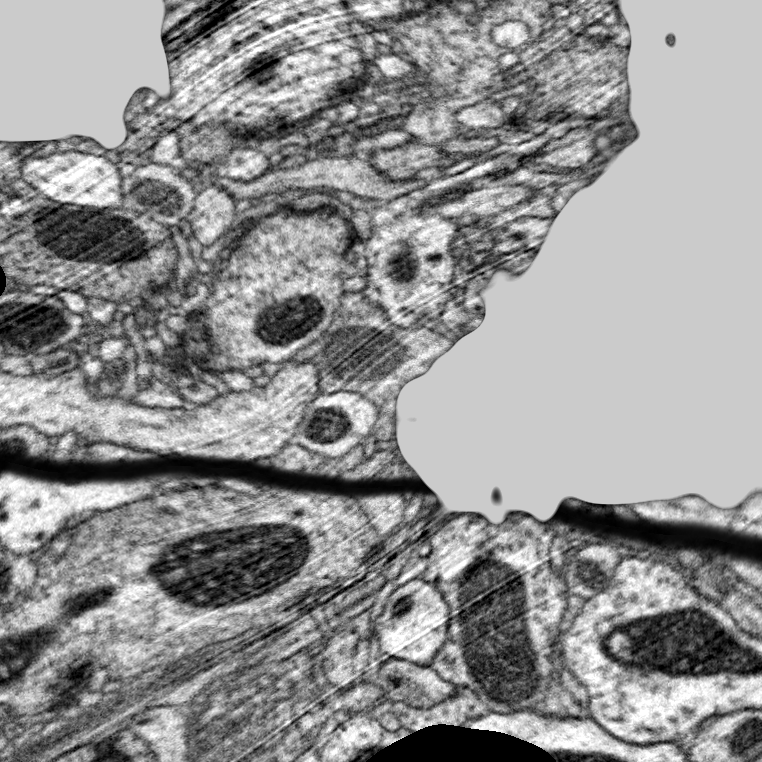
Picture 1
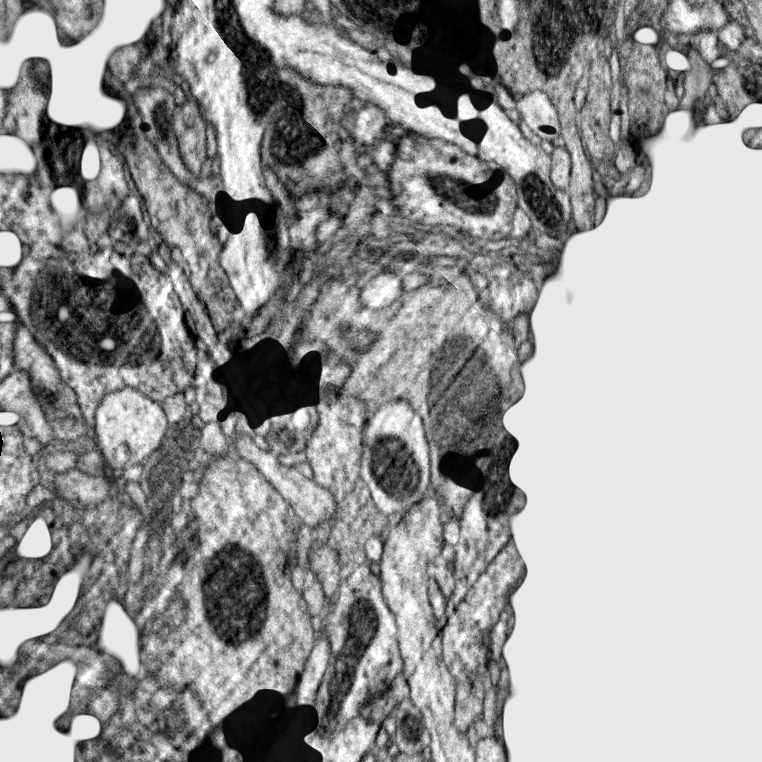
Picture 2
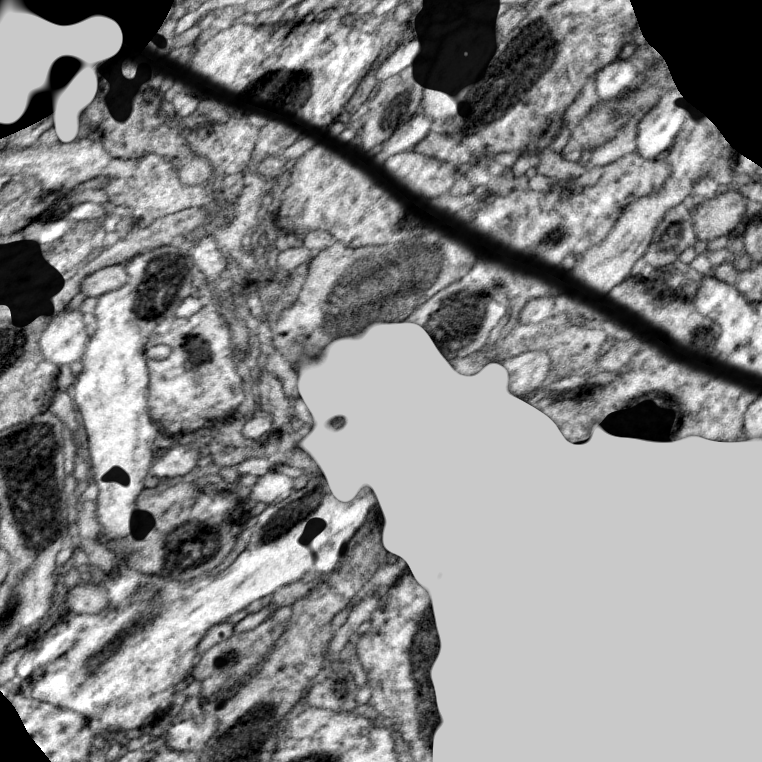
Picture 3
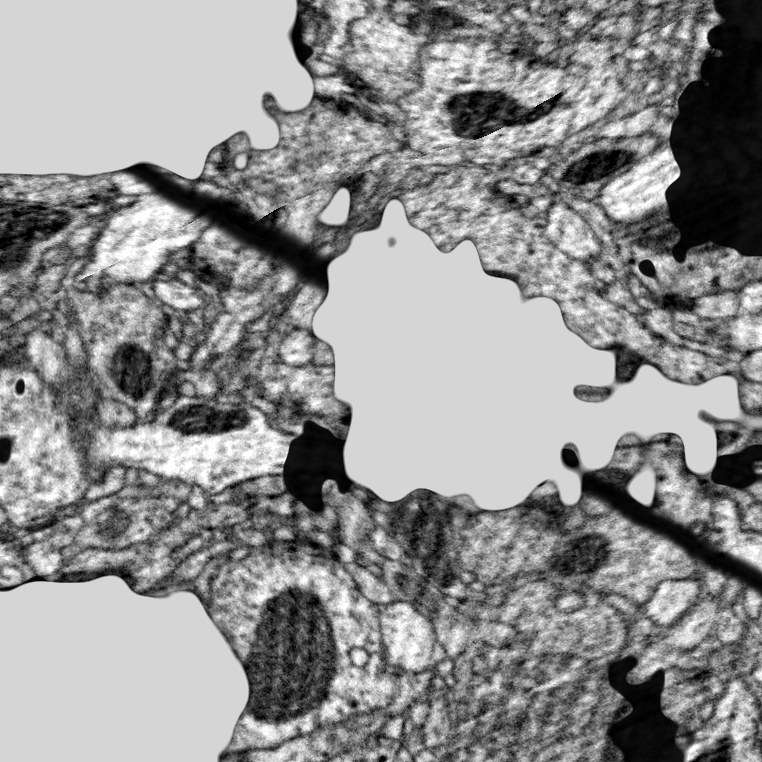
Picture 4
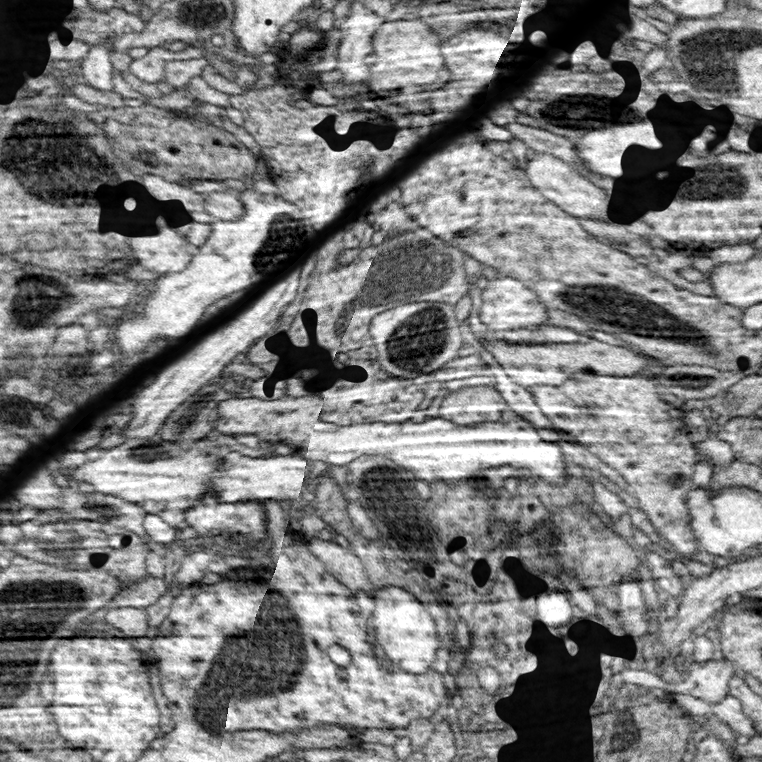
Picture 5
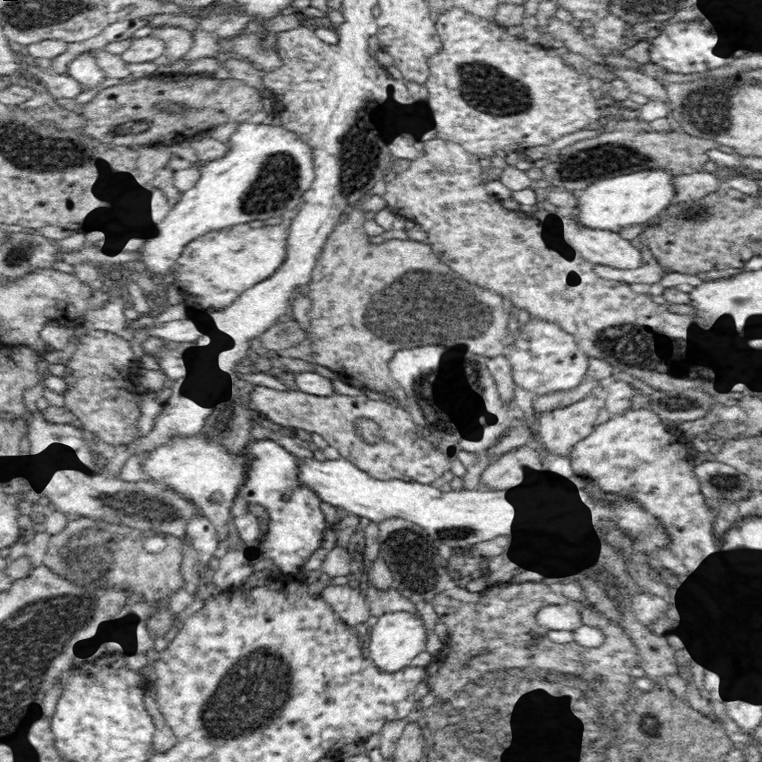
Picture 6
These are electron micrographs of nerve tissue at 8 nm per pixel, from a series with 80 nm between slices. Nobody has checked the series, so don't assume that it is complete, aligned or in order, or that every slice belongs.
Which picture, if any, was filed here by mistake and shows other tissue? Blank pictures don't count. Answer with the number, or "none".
none

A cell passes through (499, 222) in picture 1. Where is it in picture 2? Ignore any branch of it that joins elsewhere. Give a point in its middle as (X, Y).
(561, 164)

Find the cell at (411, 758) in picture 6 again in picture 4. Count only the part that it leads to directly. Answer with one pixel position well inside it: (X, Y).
(436, 732)

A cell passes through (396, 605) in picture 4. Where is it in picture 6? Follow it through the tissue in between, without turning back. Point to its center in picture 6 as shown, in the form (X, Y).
(397, 639)

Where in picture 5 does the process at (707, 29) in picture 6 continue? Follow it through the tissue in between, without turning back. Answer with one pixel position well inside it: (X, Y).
(698, 2)

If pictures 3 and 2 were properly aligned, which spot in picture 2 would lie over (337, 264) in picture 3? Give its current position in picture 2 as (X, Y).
(513, 387)

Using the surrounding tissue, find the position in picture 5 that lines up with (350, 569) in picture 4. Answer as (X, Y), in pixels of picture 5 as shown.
(320, 548)

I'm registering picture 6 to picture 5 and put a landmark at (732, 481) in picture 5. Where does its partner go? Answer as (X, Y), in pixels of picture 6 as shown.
(745, 505)

